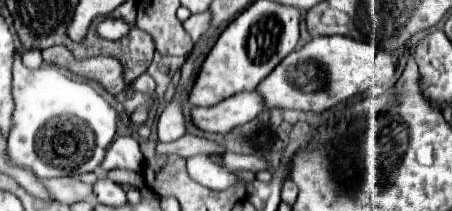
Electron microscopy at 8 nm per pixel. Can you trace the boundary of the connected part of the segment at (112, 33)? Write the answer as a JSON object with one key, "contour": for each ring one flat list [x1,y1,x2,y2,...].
{"contour":[[106,17,104,21,100,21,98,27,96,27,98,37,112,39,112,41,126,37,128,31,130,31,130,25,126,21,122,21,122,19,110,19,110,17]]}

